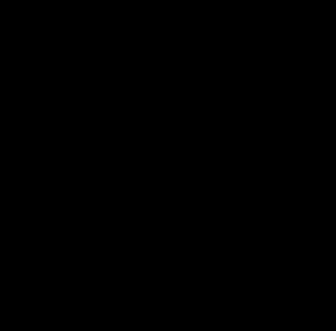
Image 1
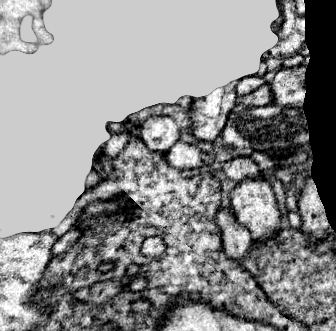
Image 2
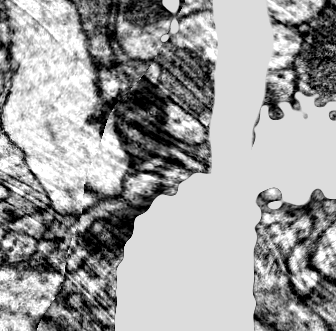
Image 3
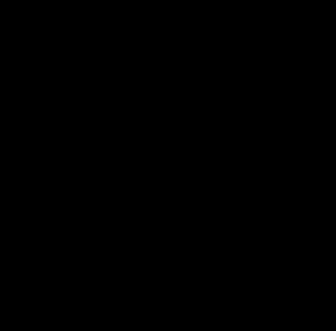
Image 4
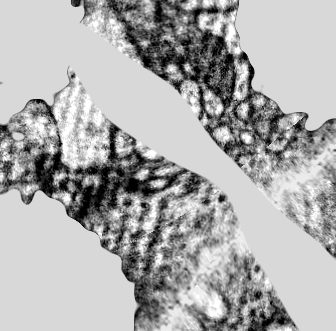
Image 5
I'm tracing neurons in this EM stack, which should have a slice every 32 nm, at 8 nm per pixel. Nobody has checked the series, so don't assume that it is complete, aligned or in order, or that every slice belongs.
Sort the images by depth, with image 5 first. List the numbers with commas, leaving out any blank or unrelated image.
5, 2, 3

